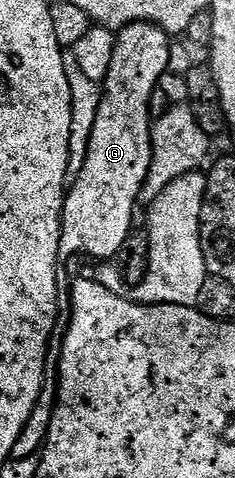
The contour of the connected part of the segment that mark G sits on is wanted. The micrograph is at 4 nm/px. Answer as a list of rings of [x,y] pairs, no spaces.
[[[129,23],[125,27],[120,28],[116,32],[114,41],[114,53],[111,58],[111,67],[107,70],[107,75],[101,87],[101,100],[99,101],[99,109],[95,113],[95,125],[91,129],[91,137],[87,145],[87,161],[83,161],[83,173],[79,173],[79,181],[75,181],[75,185],[71,185],[65,192],[65,210],[63,212],[63,242],[61,244],[62,256],[68,257],[76,251],[81,251],[85,247],[85,207],[93,210],[93,235],[97,240],[93,243],[93,251],[97,255],[116,256],[119,245],[123,245],[123,241],[129,236],[130,231],[134,230],[133,223],[133,207],[138,206],[137,198],[143,189],[143,181],[147,177],[147,173],[151,169],[151,97],[158,91],[158,83],[163,76],[163,71],[167,68],[168,53],[171,46],[171,36],[168,31],[157,26],[155,23]]]

